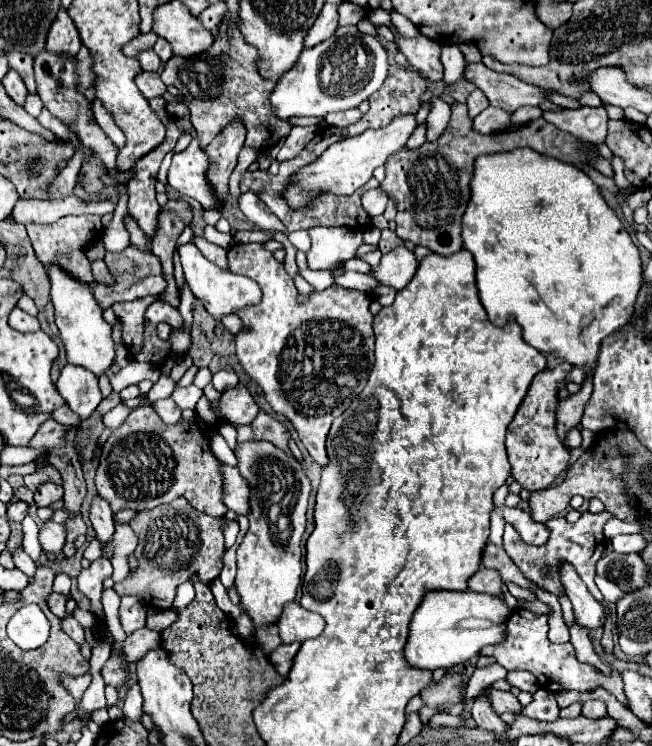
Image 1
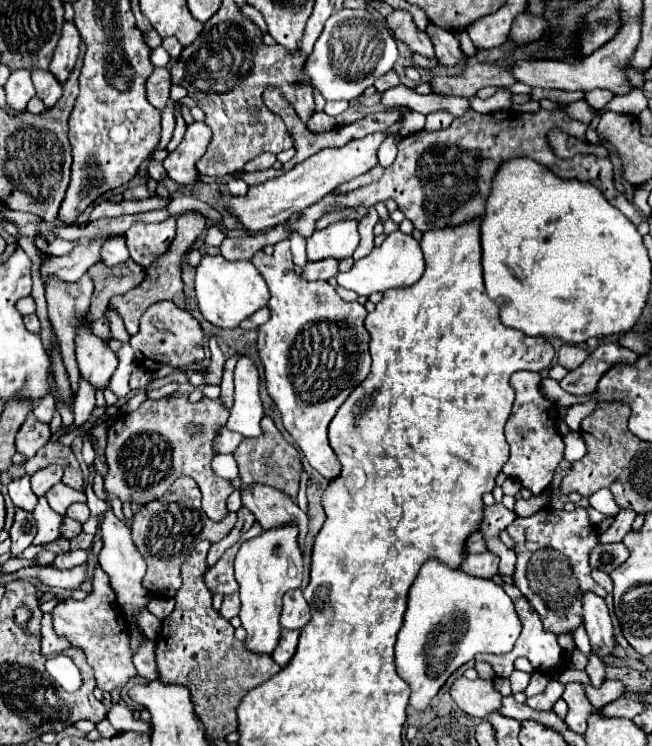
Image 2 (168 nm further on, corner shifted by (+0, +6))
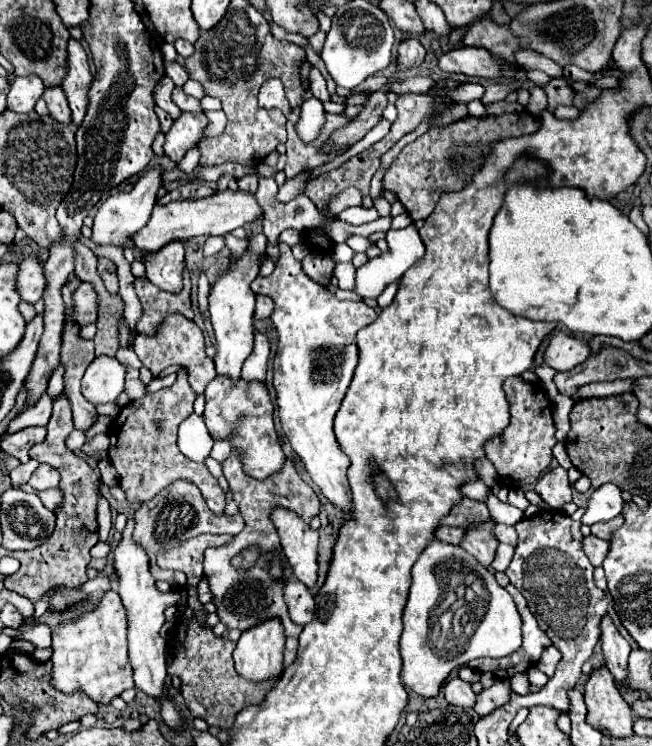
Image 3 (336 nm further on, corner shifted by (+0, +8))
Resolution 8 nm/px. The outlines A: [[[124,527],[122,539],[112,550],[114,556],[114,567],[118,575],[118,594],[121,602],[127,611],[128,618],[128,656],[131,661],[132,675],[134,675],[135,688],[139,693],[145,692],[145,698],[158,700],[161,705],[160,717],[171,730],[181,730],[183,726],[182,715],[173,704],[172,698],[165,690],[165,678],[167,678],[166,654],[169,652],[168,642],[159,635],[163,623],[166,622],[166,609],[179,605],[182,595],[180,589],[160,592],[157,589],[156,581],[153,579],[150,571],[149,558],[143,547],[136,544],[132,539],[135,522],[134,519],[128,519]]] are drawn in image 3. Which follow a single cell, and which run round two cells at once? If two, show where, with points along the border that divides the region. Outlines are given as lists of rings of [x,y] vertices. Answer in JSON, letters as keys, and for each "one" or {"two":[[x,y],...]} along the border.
{"A":"one"}

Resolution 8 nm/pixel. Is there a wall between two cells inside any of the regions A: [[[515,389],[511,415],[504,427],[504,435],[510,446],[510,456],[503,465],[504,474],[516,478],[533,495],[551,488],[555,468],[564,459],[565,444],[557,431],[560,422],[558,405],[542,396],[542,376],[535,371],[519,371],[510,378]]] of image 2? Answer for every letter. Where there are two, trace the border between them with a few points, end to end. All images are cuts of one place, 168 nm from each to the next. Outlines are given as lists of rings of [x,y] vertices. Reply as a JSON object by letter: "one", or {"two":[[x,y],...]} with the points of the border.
{"A":"one"}

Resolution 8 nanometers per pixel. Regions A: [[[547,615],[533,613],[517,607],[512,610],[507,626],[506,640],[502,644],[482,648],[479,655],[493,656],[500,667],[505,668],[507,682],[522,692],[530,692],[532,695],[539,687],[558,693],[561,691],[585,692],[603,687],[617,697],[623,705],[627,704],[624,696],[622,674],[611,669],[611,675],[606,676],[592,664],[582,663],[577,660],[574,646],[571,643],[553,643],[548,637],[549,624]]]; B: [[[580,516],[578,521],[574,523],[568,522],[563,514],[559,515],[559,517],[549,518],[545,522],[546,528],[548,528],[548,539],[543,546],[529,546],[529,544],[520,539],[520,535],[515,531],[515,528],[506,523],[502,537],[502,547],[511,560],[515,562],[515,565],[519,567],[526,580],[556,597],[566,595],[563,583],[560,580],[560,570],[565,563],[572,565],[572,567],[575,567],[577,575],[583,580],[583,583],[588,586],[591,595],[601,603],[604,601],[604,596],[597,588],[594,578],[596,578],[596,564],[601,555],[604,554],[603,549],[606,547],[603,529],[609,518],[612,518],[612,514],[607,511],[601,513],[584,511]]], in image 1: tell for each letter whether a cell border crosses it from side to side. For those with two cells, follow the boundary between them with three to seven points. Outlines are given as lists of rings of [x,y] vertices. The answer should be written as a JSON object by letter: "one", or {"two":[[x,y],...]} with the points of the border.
{"A":{"two":[[508,671],[512,669],[525,670],[540,686]]},"B":"one"}

